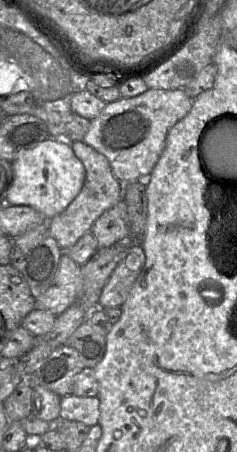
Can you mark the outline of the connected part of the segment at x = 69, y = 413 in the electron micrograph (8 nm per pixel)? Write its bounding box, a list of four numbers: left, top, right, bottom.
[60,395,100,427]

